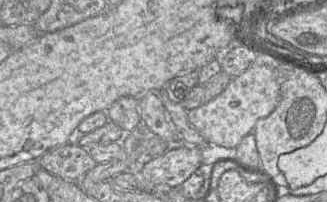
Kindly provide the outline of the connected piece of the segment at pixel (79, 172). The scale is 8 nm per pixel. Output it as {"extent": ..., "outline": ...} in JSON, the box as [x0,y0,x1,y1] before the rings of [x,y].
{"extent":[38,142,97,181],"outline":[[[76,142],[47,151],[38,162],[42,169],[70,181],[80,181],[97,165],[88,151]]]}

